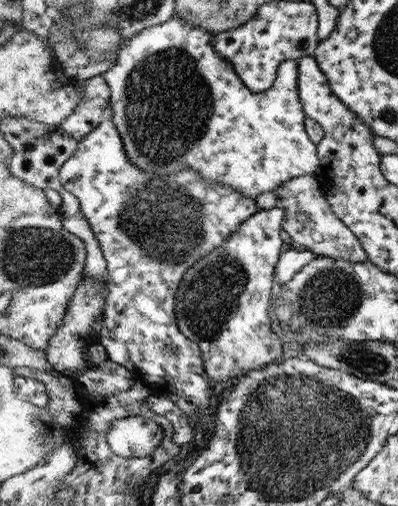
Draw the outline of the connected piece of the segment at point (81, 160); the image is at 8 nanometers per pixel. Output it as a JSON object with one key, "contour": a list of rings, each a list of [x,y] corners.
{"contour":[[[106,119],[105,122],[101,123],[88,137],[80,141],[79,148],[62,168],[61,178],[65,188],[80,198],[83,212],[90,220],[95,234],[101,241],[106,259],[109,261],[108,302],[104,311],[106,325],[104,325],[104,329],[99,333],[100,337],[102,337],[100,343],[107,347],[109,358],[112,358],[116,363],[128,367],[139,381],[144,381],[148,385],[152,384],[152,389],[157,395],[172,398],[172,401],[175,401],[178,405],[181,405],[182,409],[185,409],[187,415],[195,421],[195,425],[200,427],[200,417],[206,415],[206,411],[209,411],[208,407],[210,407],[215,400],[215,383],[213,383],[213,377],[209,375],[205,367],[206,361],[203,357],[201,345],[190,340],[186,337],[184,332],[182,332],[180,321],[178,320],[178,293],[181,283],[185,280],[186,272],[188,272],[195,263],[198,263],[203,257],[212,253],[216,248],[224,245],[226,241],[228,241],[230,233],[235,232],[250,216],[262,210],[260,207],[257,207],[256,198],[243,195],[243,193],[230,187],[227,183],[203,179],[195,169],[188,169],[188,171],[185,169],[182,173],[180,173],[180,171],[173,173],[173,175],[170,175],[170,181],[166,181],[166,179],[150,179],[150,175],[146,173],[145,169],[132,163],[128,155],[128,150],[126,149],[124,138],[113,119]]]}

